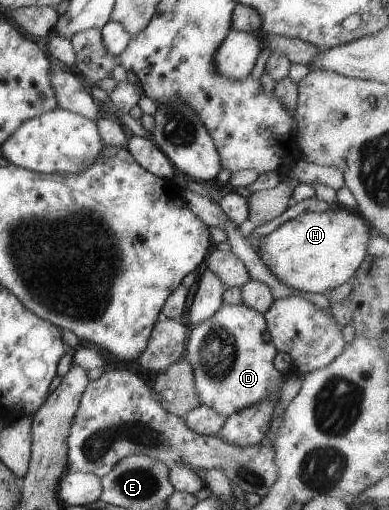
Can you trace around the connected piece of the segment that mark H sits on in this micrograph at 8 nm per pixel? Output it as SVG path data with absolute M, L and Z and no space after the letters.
M349 208L300 213L262 237L259 257L270 273L291 289L311 293L328 293L337 285L353 278L354 271L367 255L365 247L371 238L367 231L368 227L360 214Z

